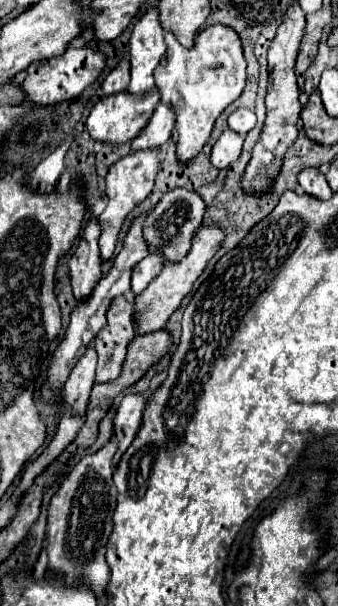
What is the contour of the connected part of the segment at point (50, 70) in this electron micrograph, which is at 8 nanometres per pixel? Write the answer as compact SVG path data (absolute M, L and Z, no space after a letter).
M87 46L83 48L67 48L61 56L49 58L45 62L33 62L27 68L27 76L21 84L21 90L25 92L25 98L33 104L57 104L71 100L79 96L89 84L97 80L97 76L103 72L105 56L101 52L95 52Z

